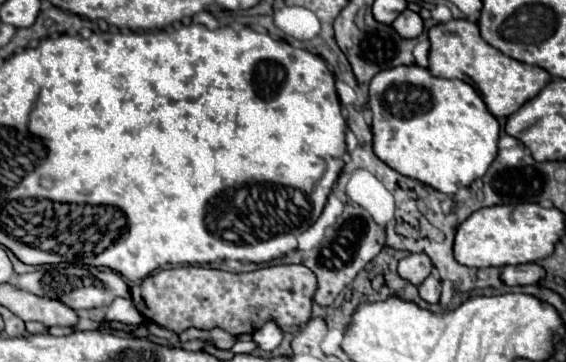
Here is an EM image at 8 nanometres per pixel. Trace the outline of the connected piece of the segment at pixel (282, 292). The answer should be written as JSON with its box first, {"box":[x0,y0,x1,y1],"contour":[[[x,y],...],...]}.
{"box":[132,264,314,336],"contour":[[[286,264],[286,266],[268,266],[260,268],[254,272],[246,274],[232,274],[232,272],[222,272],[222,270],[212,270],[212,268],[202,268],[202,266],[180,266],[180,268],[164,268],[146,280],[142,280],[138,286],[132,288],[132,300],[140,314],[162,326],[168,328],[176,334],[188,330],[188,328],[200,328],[200,330],[210,330],[210,328],[222,328],[234,336],[240,334],[252,334],[266,322],[266,318],[274,318],[280,326],[302,326],[310,320],[312,316],[312,296],[314,296],[314,274],[302,264]]]}

